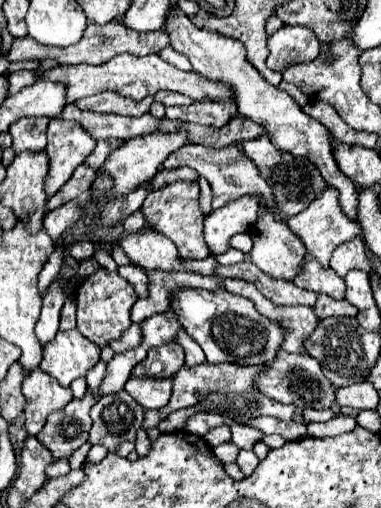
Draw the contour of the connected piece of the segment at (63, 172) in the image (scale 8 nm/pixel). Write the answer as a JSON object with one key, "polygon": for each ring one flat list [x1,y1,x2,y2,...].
{"polygon":[[50,120,48,126,48,146,46,154,50,160,50,170,46,176,44,190,54,196,72,176,72,172,92,154,96,142,82,132,80,124,68,120]]}

